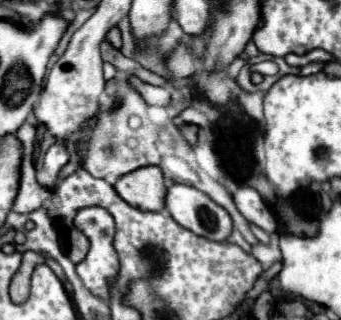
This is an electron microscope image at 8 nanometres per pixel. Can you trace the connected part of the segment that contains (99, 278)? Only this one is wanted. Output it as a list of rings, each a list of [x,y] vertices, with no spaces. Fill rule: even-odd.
[[[91,206],[91,208],[81,208],[75,214],[75,226],[77,230],[85,230],[85,236],[89,238],[89,254],[83,262],[79,262],[79,276],[81,280],[87,280],[87,290],[95,296],[99,296],[101,300],[109,300],[109,288],[111,284],[117,280],[117,272],[119,272],[119,260],[117,260],[117,252],[113,248],[113,234],[115,234],[115,222],[113,216],[109,216],[109,212],[105,212],[105,208],[99,206]]]

